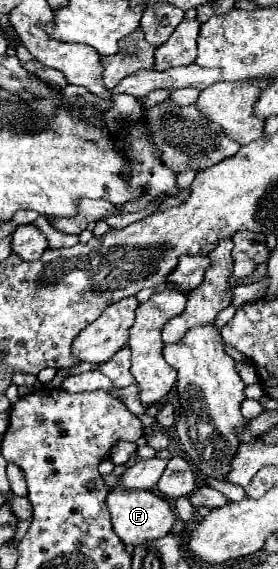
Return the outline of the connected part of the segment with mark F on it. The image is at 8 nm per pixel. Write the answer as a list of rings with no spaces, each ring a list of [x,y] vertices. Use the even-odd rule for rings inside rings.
[[[112,490],[106,498],[106,506],[110,512],[110,522],[114,532],[122,538],[124,544],[132,544],[138,546],[144,540],[152,540],[152,538],[160,538],[164,534],[170,532],[174,520],[176,520],[176,512],[172,508],[172,502],[152,490]]]

